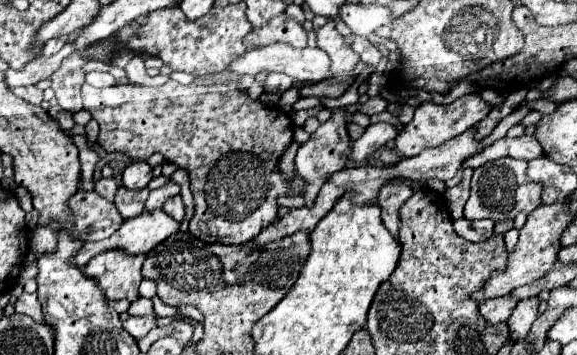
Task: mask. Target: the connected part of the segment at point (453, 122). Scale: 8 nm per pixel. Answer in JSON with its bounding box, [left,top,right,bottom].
[395,95,491,157]

